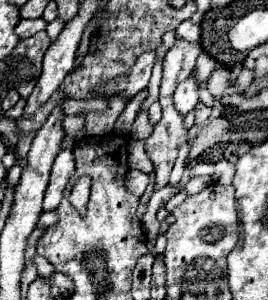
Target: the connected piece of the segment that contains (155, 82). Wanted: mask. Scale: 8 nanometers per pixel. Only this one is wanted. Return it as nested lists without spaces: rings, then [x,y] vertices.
[[[158,58],[156,64],[154,64],[152,78],[150,78],[150,84],[148,84],[148,98],[142,102],[140,110],[148,110],[150,104],[158,102],[158,86],[160,86],[160,80],[162,80],[162,58]]]

